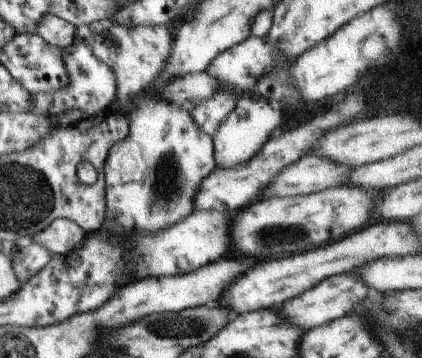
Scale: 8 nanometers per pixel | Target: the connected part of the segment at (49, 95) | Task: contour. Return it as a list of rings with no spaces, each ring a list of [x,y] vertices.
[[[83,42],[69,44],[60,50],[68,82],[60,90],[30,94],[28,111],[25,112],[50,117],[70,109],[78,109],[89,117],[107,111],[107,107],[116,97],[117,89],[112,71]]]

